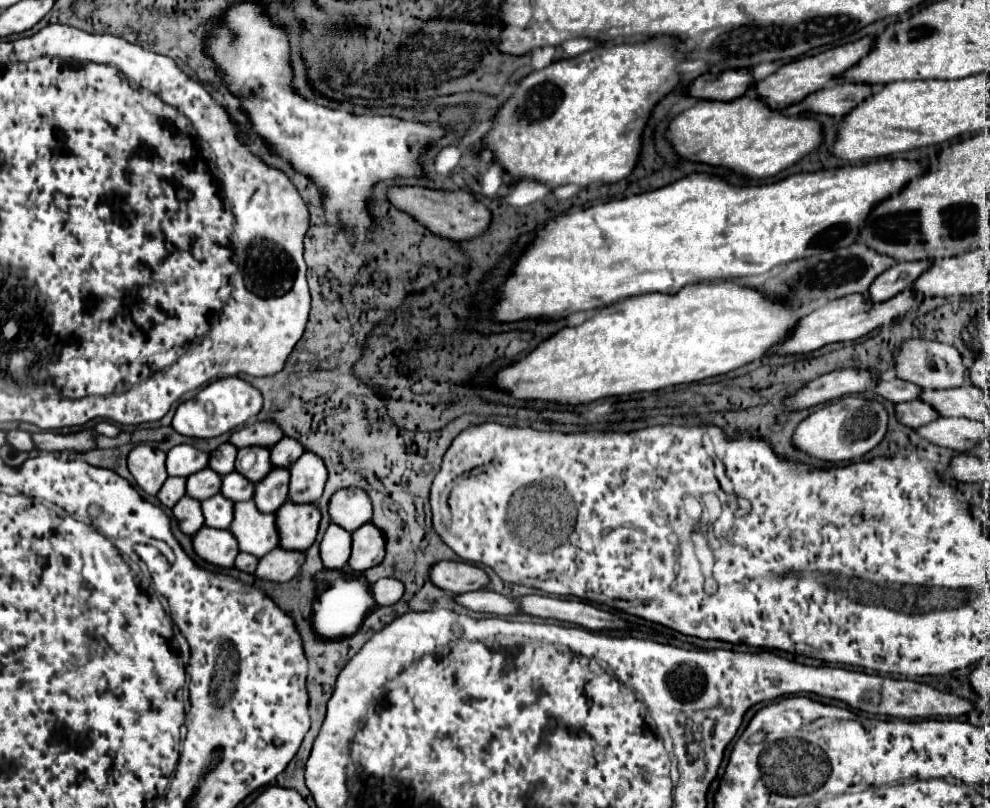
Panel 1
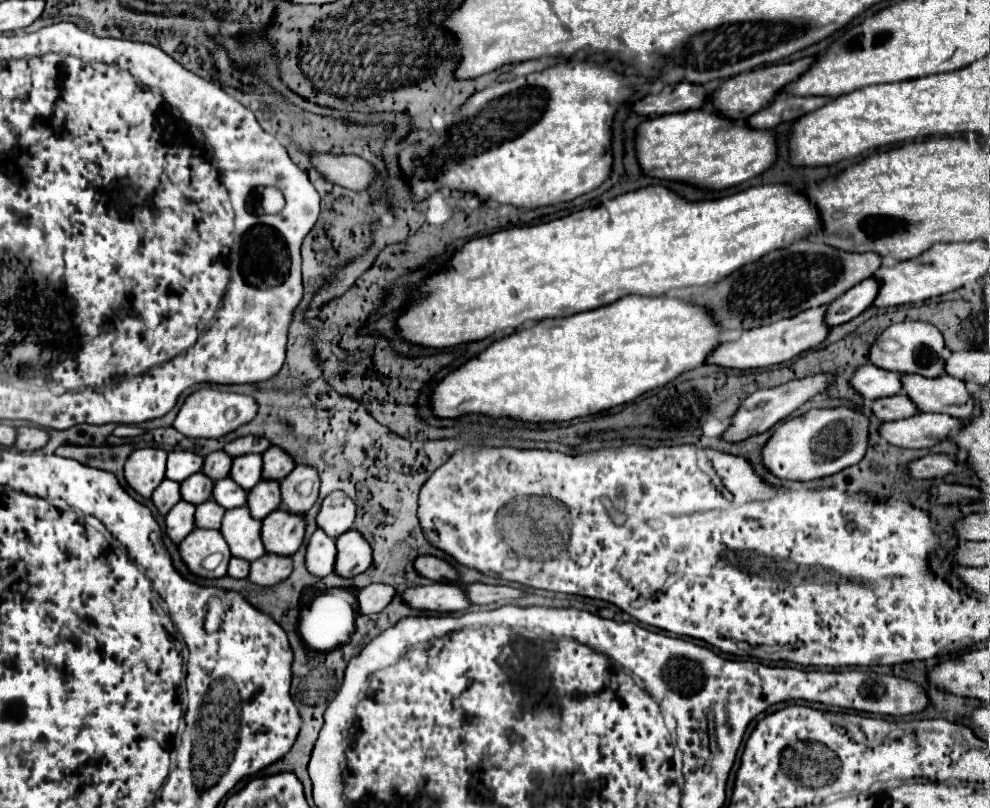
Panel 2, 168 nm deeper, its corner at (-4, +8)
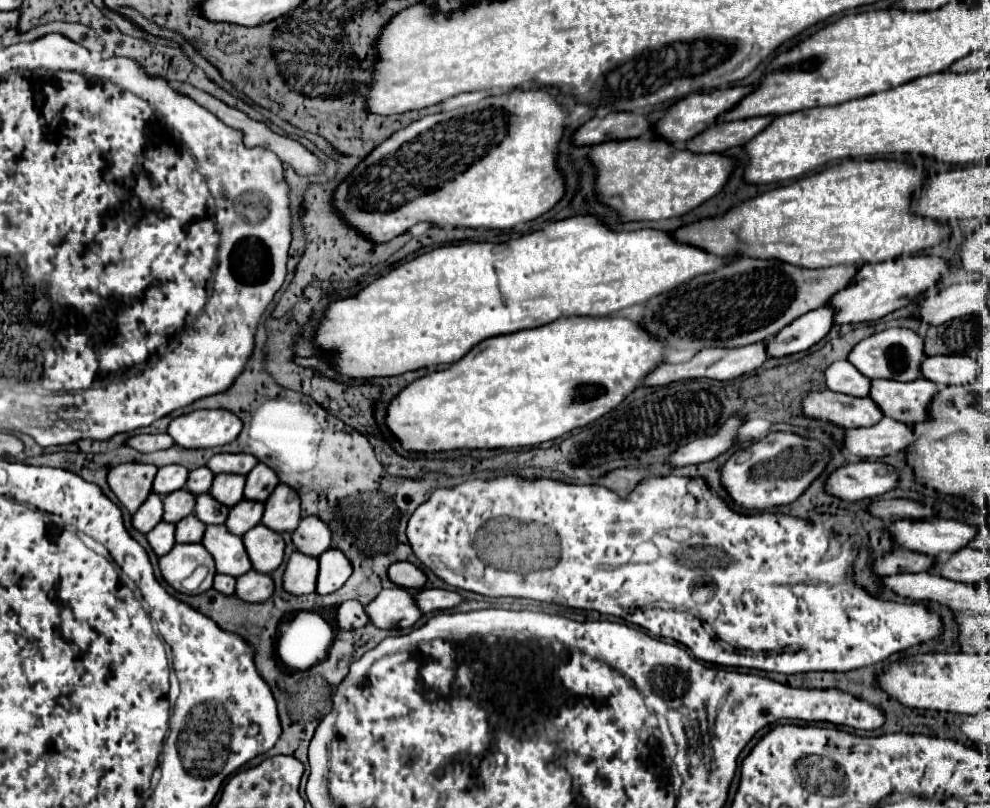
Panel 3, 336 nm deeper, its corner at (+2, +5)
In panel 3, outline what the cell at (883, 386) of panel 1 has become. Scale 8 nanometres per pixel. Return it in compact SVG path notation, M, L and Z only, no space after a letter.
M835 361L825 369L825 385L831 391L851 397L869 395L869 379L861 375L849 361Z

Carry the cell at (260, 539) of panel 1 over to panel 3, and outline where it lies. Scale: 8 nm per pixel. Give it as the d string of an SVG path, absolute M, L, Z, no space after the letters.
M225 525L207 527L201 545L215 559L215 569L219 575L231 575L237 579L251 571L251 563L245 555L241 537L229 535L229 531L225 531Z

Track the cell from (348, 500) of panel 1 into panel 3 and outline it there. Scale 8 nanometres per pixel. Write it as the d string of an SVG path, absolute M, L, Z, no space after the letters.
M305 517L301 519L299 527L293 531L291 539L297 551L311 555L311 557L319 557L331 545L331 531L327 523L323 523L321 519Z

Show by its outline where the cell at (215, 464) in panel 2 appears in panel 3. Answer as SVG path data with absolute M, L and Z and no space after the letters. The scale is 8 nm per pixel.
M199 467L199 469L195 469L195 471L189 473L185 489L191 491L193 495L201 495L201 493L209 491L211 483L213 483L213 473L207 467Z

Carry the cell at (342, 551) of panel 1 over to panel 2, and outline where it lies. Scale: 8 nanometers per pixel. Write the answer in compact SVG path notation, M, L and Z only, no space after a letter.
M315 530L305 556L307 570L315 576L327 576L335 568L335 558L337 558L335 538L327 536L323 530Z

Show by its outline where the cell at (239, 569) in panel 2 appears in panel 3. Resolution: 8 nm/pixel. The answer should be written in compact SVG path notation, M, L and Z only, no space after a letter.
M217 575L213 581L213 589L223 595L233 595L235 593L235 579L229 575Z

